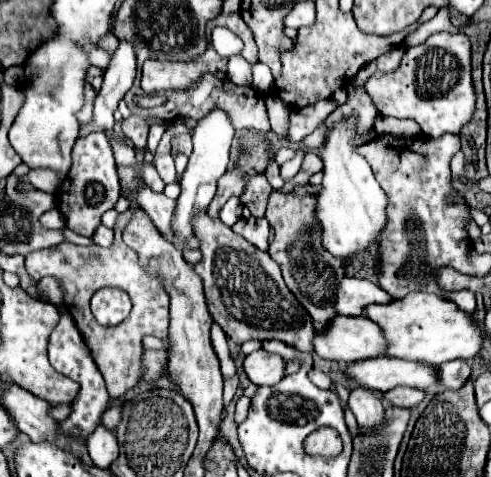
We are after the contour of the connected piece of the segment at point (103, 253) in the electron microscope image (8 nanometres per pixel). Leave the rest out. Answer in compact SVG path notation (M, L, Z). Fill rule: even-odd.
M131 210L119 214L119 222L115 224L115 242L109 248L99 248L93 244L75 246L71 242L61 242L59 246L31 252L31 256L25 258L25 270L35 282L45 276L53 276L59 280L63 294L65 294L63 304L67 310L71 310L71 316L77 328L85 336L93 352L93 358L107 382L107 392L111 398L125 396L125 392L131 390L139 382L139 376L141 376L139 360L143 354L141 338L147 334L153 334L165 340L167 328L169 328L169 296L163 286L163 278L149 274L139 264L139 256L133 252L133 248L129 248L121 238L131 218L133 218ZM101 288L121 288L129 294L133 302L131 314L123 320L123 324L117 324L115 328L99 326L95 316L91 314L89 300Z

